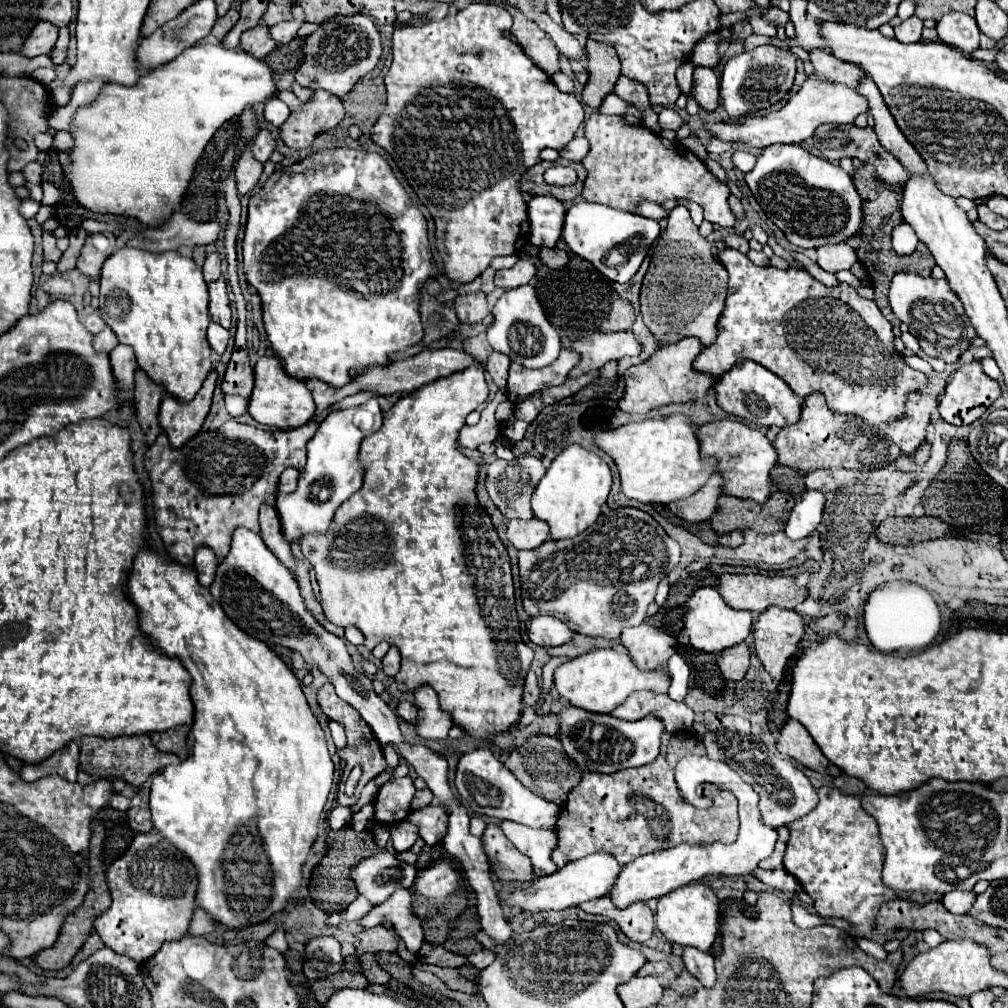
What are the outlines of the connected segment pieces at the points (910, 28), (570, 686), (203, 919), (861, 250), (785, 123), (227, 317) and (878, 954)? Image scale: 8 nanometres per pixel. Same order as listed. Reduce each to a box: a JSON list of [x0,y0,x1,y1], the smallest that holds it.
[[894,16,922,42],[554,648,670,714],[188,910,218,936],[846,166,934,326],[704,76,868,148],[208,278,232,330],[856,938,888,960]]

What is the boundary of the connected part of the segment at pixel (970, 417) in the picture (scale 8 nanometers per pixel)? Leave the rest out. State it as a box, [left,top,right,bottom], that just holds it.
[938,360,1000,426]

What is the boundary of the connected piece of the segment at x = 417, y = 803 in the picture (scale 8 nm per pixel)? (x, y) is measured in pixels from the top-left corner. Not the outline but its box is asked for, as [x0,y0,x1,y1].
[412,790,434,810]

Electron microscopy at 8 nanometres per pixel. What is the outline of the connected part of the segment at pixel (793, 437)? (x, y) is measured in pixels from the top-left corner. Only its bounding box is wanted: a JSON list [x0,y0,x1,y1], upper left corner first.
[772,392,868,474]

